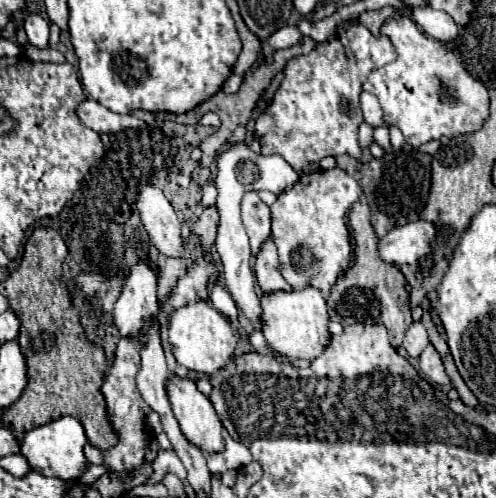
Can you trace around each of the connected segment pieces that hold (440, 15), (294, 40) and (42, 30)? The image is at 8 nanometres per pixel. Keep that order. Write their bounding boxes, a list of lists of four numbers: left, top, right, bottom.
[[412,6,458,42],[268,26,304,48],[24,14,48,48]]

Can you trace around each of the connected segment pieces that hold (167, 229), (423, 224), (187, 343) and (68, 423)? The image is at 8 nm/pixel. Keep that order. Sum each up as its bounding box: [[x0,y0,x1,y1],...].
[[136,186,186,258],[378,220,434,264],[170,300,238,374],[16,416,88,480]]

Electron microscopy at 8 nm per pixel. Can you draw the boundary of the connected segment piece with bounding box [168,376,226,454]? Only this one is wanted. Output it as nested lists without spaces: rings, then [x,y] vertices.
[[[178,376],[170,378],[168,380],[168,398],[170,398],[170,404],[172,404],[174,416],[176,416],[178,424],[180,424],[180,430],[188,438],[188,442],[192,442],[194,446],[198,446],[206,454],[224,452],[226,442],[222,438],[222,422],[216,416],[216,410],[210,404],[210,400],[202,392],[198,392],[194,380],[178,378]]]

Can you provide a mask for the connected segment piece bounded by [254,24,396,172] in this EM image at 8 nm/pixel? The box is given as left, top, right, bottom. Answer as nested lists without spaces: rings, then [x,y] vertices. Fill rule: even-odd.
[[[354,24],[354,26],[350,26],[342,36],[338,36],[336,40],[332,40],[332,42],[324,42],[324,44],[316,44],[316,48],[308,54],[308,56],[298,56],[298,58],[292,58],[290,62],[288,62],[288,66],[286,66],[286,70],[284,70],[284,80],[282,80],[282,84],[280,84],[280,88],[276,90],[276,94],[274,94],[274,98],[272,98],[272,102],[270,102],[270,106],[258,116],[258,120],[256,120],[256,126],[254,126],[254,132],[256,132],[256,138],[260,140],[260,144],[262,144],[262,154],[280,154],[296,172],[302,172],[302,168],[306,168],[308,164],[312,164],[312,162],[320,162],[322,158],[326,158],[326,156],[340,156],[340,154],[350,154],[354,160],[362,160],[362,148],[360,148],[360,144],[358,144],[358,126],[360,126],[360,122],[362,122],[362,110],[360,110],[360,102],[358,102],[358,98],[360,98],[360,92],[362,92],[362,84],[364,84],[364,78],[368,76],[368,72],[372,70],[372,68],[380,68],[380,66],[384,66],[384,64],[388,64],[388,62],[392,62],[396,58],[396,52],[394,52],[394,46],[390,44],[390,40],[386,38],[386,36],[380,36],[380,38],[374,38],[362,24]]]

